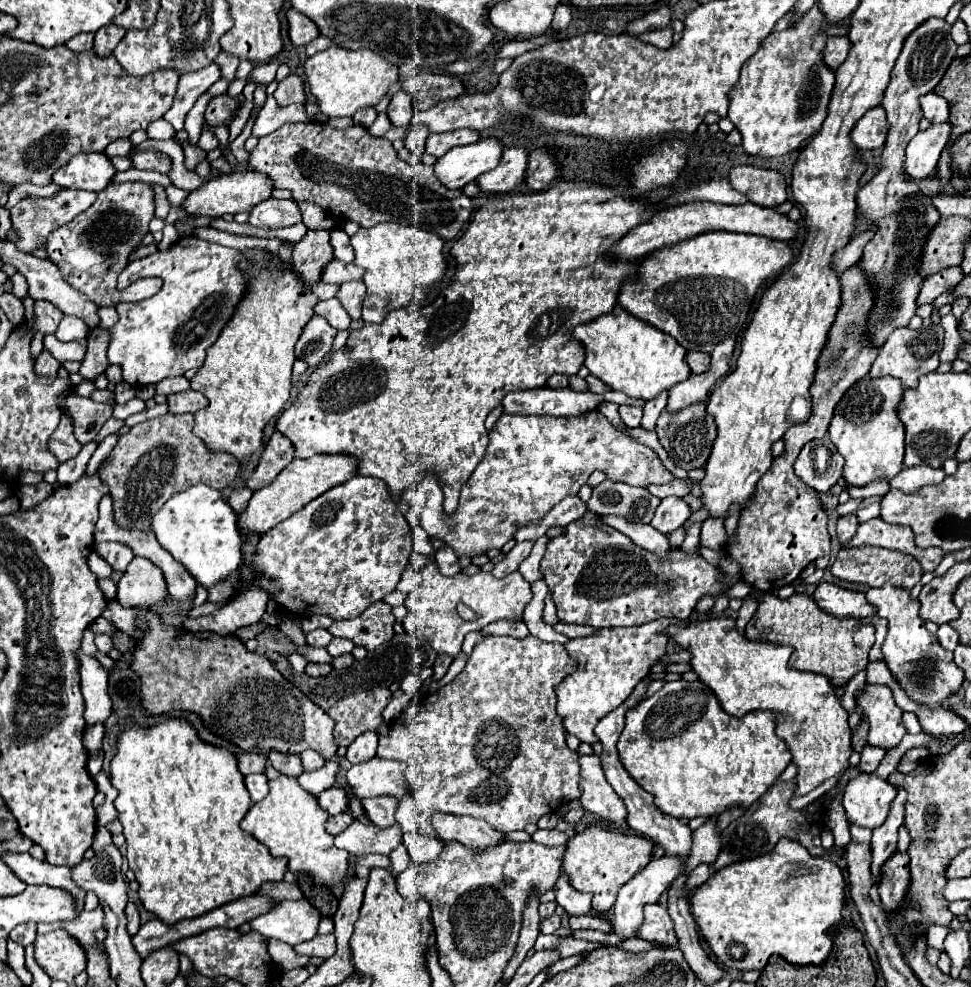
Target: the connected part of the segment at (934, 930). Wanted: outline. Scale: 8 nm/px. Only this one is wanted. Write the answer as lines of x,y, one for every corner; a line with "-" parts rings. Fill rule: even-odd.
932,923
927,931
927,947
935,947
942,952
944,939
948,935
950,928

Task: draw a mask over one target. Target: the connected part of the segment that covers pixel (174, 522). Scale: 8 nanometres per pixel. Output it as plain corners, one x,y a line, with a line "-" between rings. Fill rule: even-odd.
195,485
169,497
161,511
151,517
151,531
159,545
169,551
173,559
181,563
203,587
223,581
241,565
243,537
237,527
237,515
213,487

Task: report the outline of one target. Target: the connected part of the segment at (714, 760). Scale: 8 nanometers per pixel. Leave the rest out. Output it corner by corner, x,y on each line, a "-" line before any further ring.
683,679
665,683
655,695
651,695
649,699
641,701
637,707
633,707
633,709
627,711
625,729
623,729
623,733
621,733
621,737
619,737
619,741
617,741
617,753
619,753
619,759
621,759
623,767
627,769
627,773
629,773
645,791
649,791
649,793
655,797
655,805
657,805
663,813
673,815
673,817
677,817
677,819
679,819
679,817
687,817
687,819
691,819
691,817
711,817
711,815
721,815
723,811
733,809
733,807
749,807
751,803
755,803
755,801
779,779
779,775
783,773
783,769
791,763
791,753
789,753
785,741
775,735
775,717
773,717
773,713
753,711
753,713
747,713
747,715
741,717
741,719
731,717
731,715
727,715
727,713
721,709
717,697
713,695
713,691
711,691
709,687
705,687
701,681
687,683
687,681
683,681

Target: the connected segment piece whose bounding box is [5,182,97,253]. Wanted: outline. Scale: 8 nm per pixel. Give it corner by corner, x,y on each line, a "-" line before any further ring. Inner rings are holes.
25,182
14,186
8,193
8,201
5,207
8,210
13,207
13,209
11,209
11,223
13,223
11,229
15,231
15,237
17,237
17,239
15,239
15,247
17,247
19,251
33,253
35,249
39,249
39,247
45,245
45,241
47,241
47,237
49,237
49,233
51,233
53,229
57,229
57,227
61,227
61,225
73,221
79,213
88,209
96,199
97,193
95,192
63,189
63,187
53,184
49,186
38,186

